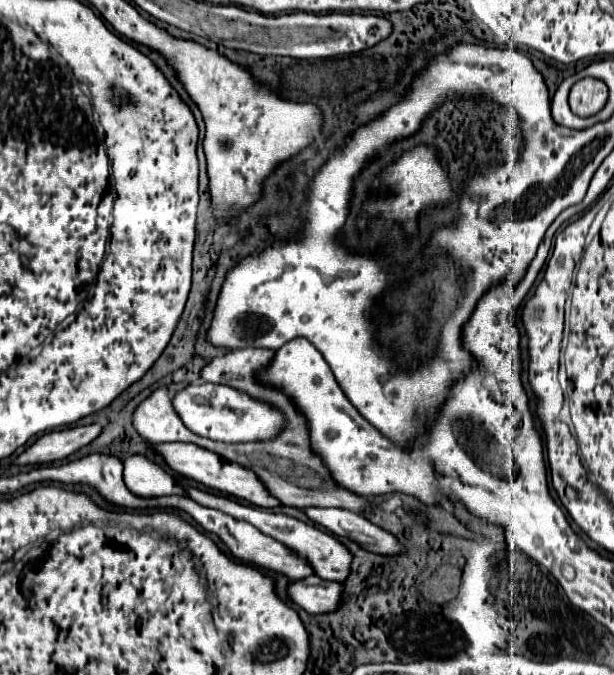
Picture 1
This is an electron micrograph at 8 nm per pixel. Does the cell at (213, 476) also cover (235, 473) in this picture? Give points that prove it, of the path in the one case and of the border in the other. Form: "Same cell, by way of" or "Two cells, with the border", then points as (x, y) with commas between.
Same cell, by way of (215, 482)

